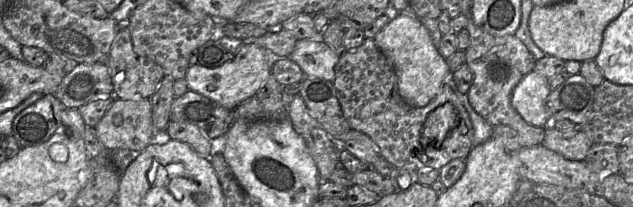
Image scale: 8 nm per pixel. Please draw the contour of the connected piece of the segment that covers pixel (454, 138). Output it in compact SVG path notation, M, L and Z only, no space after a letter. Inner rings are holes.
M366 38L356 49L339 51L334 86L351 129L369 136L377 145L380 155L397 168L434 168L439 171L454 159L465 160L473 148L473 125L470 116L449 84L444 83L439 94L426 106L408 105L399 96L397 75L393 65L377 47L374 39ZM446 102L453 104L458 112L456 125L440 147L424 148L420 143L420 137L426 118Z

